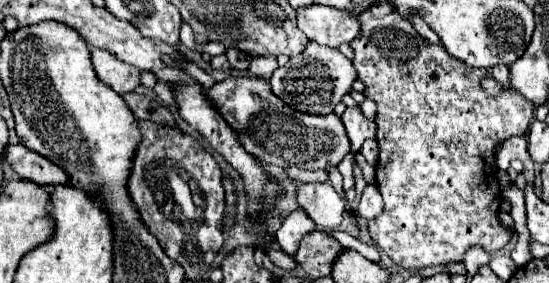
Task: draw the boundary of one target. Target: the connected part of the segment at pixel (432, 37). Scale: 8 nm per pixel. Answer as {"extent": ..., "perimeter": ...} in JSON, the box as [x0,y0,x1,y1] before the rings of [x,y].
{"extent":[411,16,441,44],"perimeter":[[[411,16],[411,24],[415,26],[415,30],[427,40],[427,42],[431,42],[431,44],[441,44],[441,40],[439,40],[439,36],[425,24],[425,20],[421,20],[421,16]]]}

